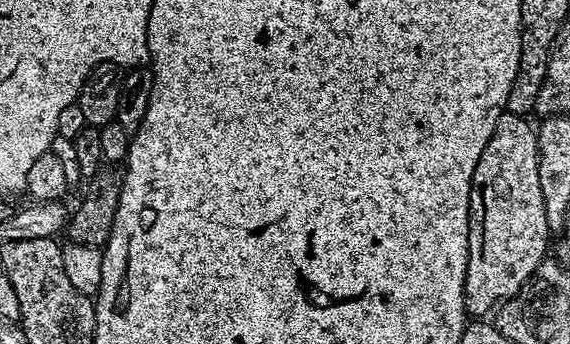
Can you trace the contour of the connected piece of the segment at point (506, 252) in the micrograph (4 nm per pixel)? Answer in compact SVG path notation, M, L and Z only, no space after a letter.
M503 112L492 127L492 139L476 163L470 184L470 230L468 231L468 267L464 279L464 303L467 314L482 319L493 314L502 302L524 287L541 261L547 260L546 244L552 240L548 215L544 215L544 195L540 192L540 163L538 162L538 135L526 117Z

